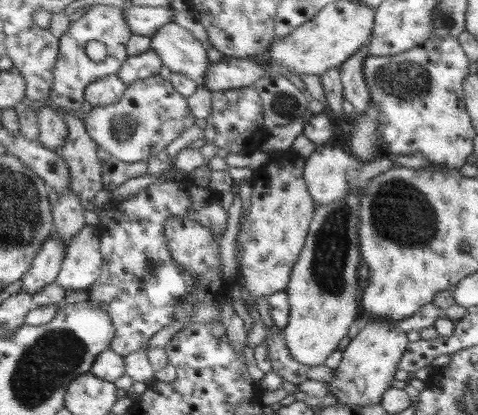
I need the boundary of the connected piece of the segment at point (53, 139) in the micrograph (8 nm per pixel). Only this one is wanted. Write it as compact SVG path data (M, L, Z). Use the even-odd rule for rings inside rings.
M44 105L39 109L39 140L46 148L57 152L69 138L69 126L65 118L54 109Z

